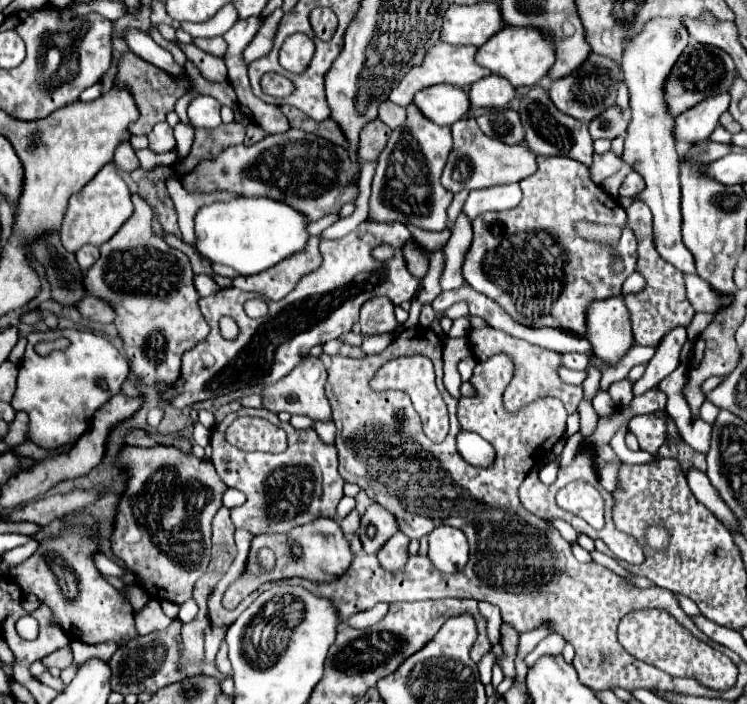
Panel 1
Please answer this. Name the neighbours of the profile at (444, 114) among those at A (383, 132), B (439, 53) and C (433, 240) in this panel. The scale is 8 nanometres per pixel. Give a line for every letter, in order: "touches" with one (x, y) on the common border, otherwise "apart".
A: apart
B: touches (438, 84)
C: apart

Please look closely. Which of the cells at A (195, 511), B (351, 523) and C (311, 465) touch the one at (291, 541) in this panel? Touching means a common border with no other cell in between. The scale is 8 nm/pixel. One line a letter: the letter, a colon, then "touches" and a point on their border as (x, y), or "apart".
A: apart
B: touches (342, 530)
C: touches (302, 524)

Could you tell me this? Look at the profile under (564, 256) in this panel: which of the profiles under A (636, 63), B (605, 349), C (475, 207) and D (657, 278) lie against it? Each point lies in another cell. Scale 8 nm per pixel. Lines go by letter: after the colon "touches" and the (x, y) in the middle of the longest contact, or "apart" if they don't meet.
A: touches (621, 205)
B: touches (591, 303)
C: touches (502, 210)
D: touches (635, 239)

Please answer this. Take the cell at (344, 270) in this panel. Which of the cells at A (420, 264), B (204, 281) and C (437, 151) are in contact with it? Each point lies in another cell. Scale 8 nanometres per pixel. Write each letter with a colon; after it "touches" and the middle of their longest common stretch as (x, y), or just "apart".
A: touches (405, 261)
B: touches (210, 294)
C: touches (387, 223)

